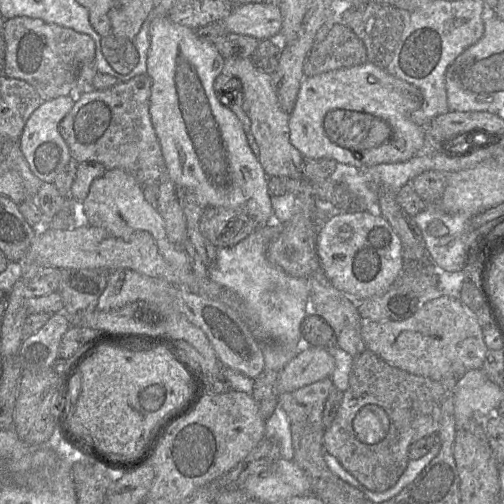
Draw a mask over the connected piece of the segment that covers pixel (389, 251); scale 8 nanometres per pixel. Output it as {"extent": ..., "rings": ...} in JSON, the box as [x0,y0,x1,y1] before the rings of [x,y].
{"extent":[317,211,404,303],"rings":[[[368,211],[341,212],[319,231],[317,254],[320,267],[332,285],[358,303],[387,292],[403,271],[404,244],[390,223]]]}

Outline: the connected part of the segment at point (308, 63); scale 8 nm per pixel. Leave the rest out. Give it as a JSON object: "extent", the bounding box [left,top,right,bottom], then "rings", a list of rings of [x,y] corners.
{"extent":[304,24,367,77],"rings":[[[335,24],[324,40],[311,48],[304,62],[304,77],[350,68],[367,62],[360,38],[345,24]]]}

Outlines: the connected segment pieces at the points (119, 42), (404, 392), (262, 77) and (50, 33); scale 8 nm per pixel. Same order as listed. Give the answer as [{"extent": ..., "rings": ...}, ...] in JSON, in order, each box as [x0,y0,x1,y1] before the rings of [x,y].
[{"extent":[101,34,138,74],"rings":[[[113,34],[101,37],[101,54],[119,74],[129,74],[138,63],[138,52],[132,41]]]},{"extent":[323,349,445,492],"rings":[[[365,349],[353,357],[348,387],[343,392],[333,422],[324,430],[323,448],[366,489],[372,492],[387,490],[397,482],[405,470],[410,460],[408,457],[410,445],[426,435],[437,435],[444,392],[445,387],[441,382],[396,368]]]},{"extent":[222,57,306,180],"rings":[[[250,57],[225,59],[222,73],[234,76],[242,83],[243,109],[251,120],[251,133],[260,150],[259,162],[268,178],[280,176],[295,180],[306,179],[303,174],[304,157],[291,143],[289,115],[279,104],[272,76],[256,68]]]},{"extent":[3,16,95,101],"rings":[[[18,16],[4,21],[5,39],[3,75],[31,85],[42,101],[74,95],[80,68],[95,59],[95,42],[87,34],[49,24],[38,18]]]}]

